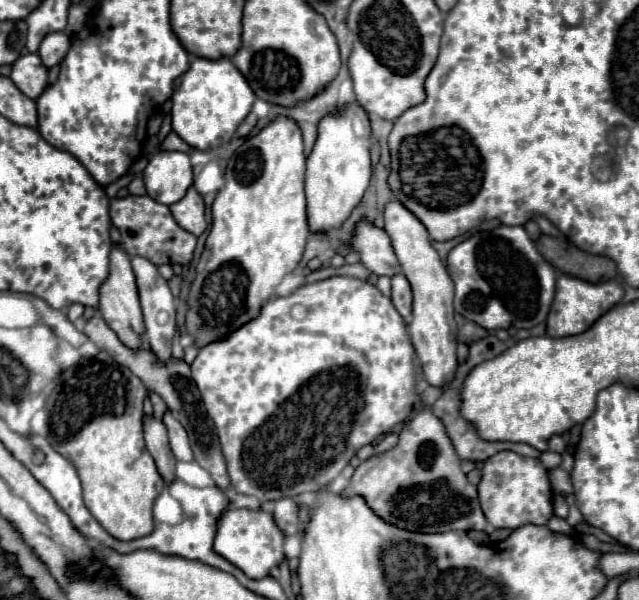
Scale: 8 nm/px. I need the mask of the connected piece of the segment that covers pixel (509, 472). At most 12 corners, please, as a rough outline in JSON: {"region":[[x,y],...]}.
{"region":[[499,452],[477,486],[495,528],[543,526],[553,516],[547,470]]}

